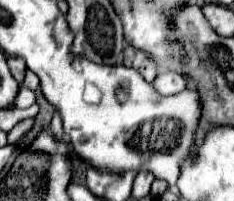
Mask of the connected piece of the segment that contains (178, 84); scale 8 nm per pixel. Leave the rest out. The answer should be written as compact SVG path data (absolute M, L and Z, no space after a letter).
M165 72L165 74L159 74L155 78L153 86L155 86L155 90L159 94L169 96L169 94L177 94L177 92L185 90L187 88L187 78L183 74L179 74L179 72Z

